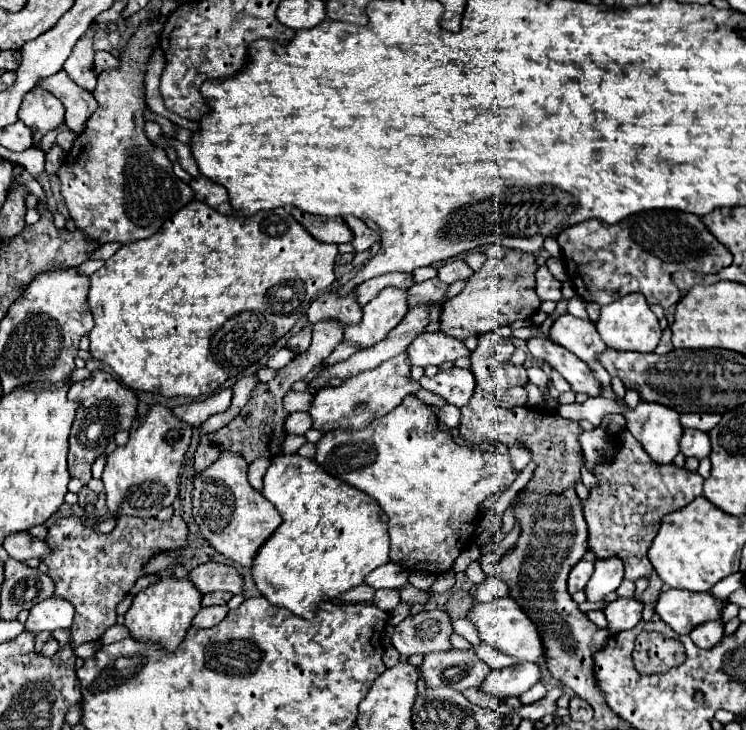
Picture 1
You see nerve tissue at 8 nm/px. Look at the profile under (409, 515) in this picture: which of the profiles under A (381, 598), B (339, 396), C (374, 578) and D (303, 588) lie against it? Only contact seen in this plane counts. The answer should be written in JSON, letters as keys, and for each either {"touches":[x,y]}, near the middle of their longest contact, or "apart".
{"A":"apart","B":{"touches":[372,421]},"C":{"touches":[400,564]},"D":{"touches":[366,494]}}

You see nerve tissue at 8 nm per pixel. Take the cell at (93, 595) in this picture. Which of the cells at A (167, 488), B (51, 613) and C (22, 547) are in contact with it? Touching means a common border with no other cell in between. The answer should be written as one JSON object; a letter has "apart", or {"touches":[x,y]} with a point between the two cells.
{"A":{"touches":[137,516]},"B":{"touches":[72,606]},"C":{"touches":[50,549]}}

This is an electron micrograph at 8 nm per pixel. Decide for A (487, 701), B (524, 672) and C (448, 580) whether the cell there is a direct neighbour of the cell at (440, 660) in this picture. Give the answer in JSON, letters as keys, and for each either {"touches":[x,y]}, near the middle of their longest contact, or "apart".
{"A":{"touches":[470,687]},"B":{"touches":[485,678]},"C":"apart"}

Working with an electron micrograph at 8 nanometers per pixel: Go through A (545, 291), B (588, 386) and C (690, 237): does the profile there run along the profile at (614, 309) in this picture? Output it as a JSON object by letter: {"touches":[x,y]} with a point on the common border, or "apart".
{"A":"apart","B":"apart","C":{"touches":[627,294]}}

